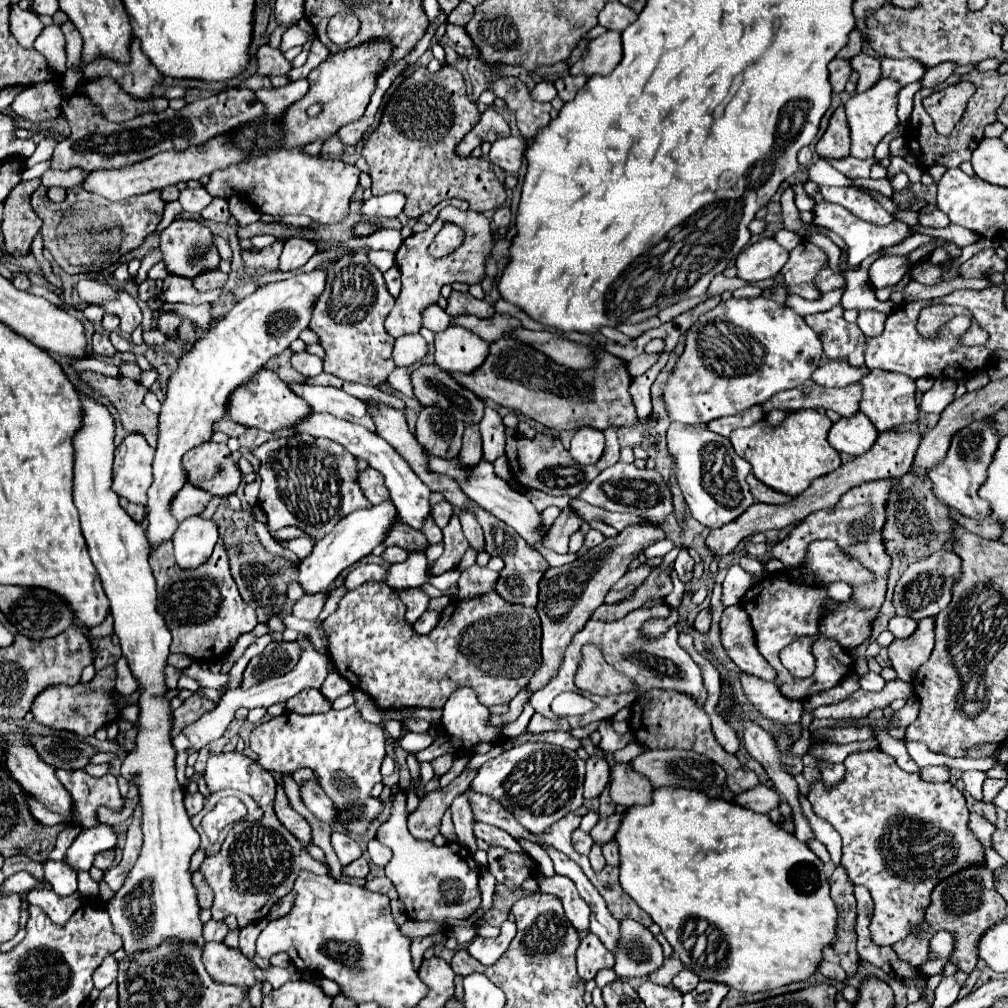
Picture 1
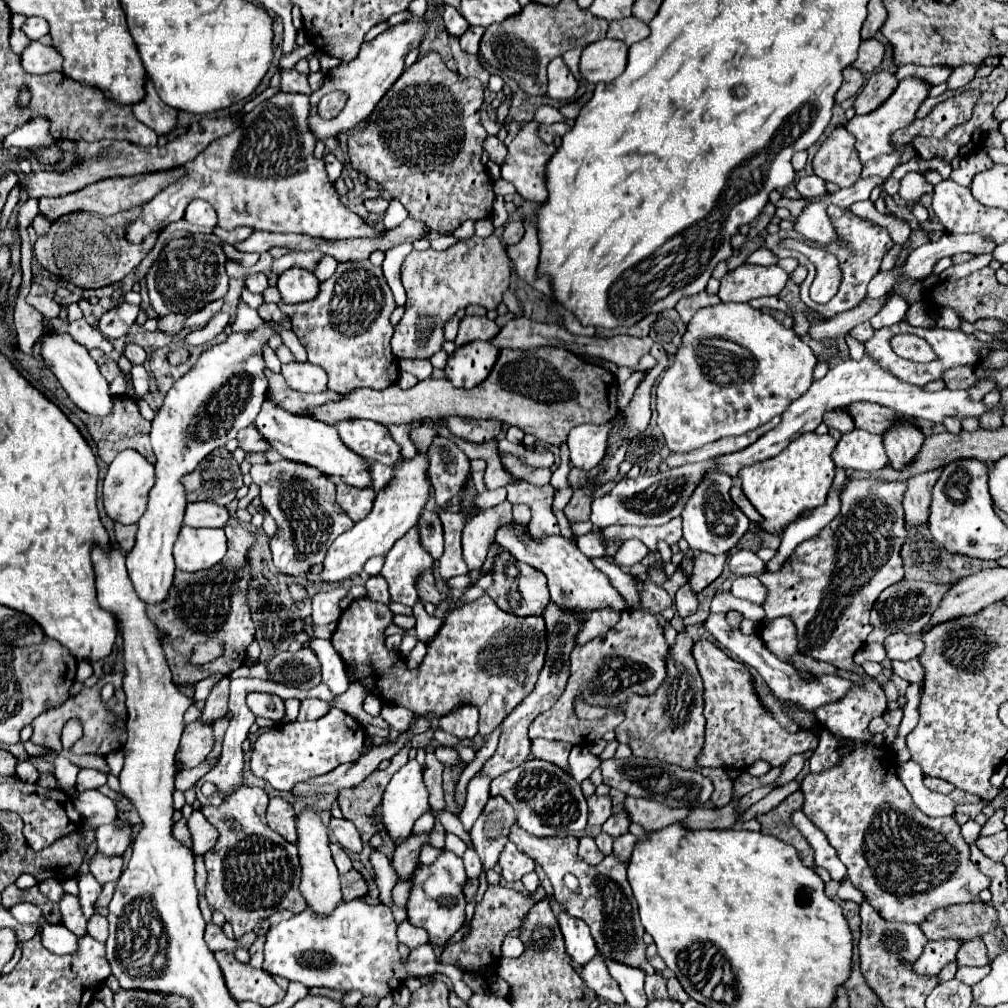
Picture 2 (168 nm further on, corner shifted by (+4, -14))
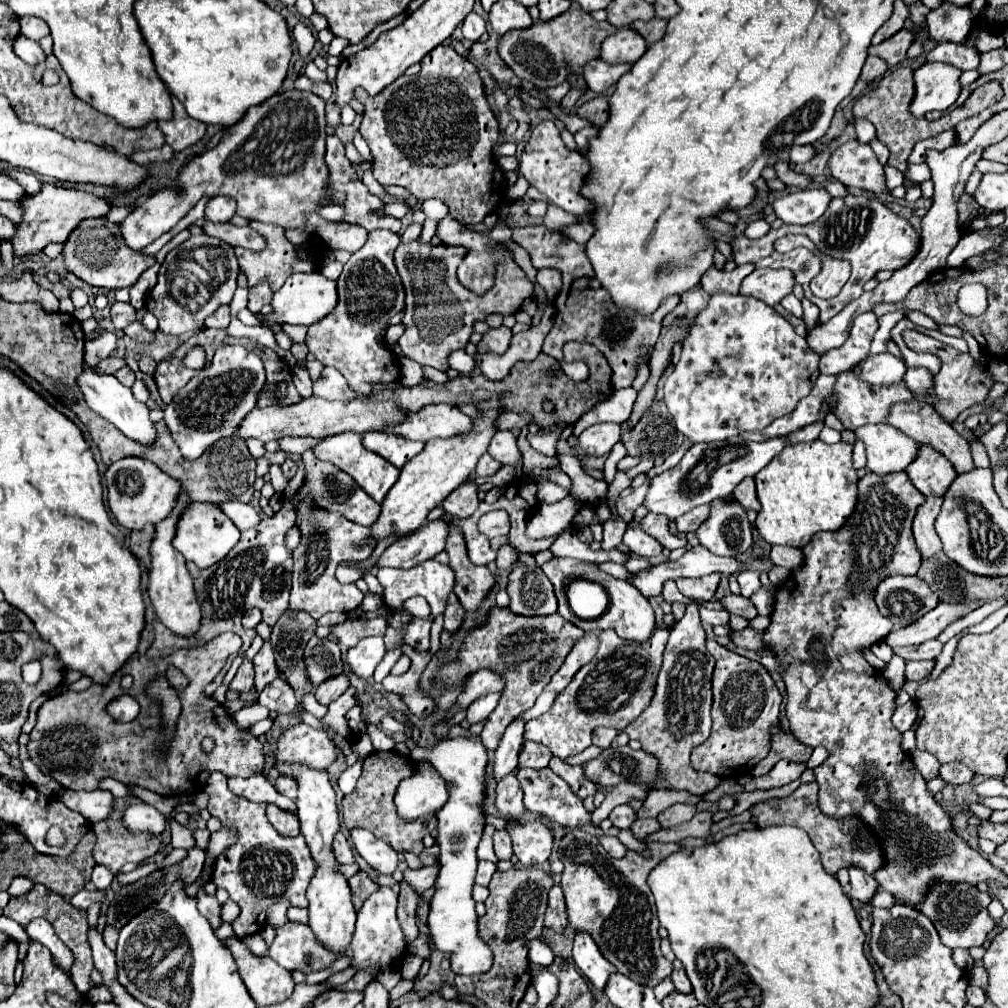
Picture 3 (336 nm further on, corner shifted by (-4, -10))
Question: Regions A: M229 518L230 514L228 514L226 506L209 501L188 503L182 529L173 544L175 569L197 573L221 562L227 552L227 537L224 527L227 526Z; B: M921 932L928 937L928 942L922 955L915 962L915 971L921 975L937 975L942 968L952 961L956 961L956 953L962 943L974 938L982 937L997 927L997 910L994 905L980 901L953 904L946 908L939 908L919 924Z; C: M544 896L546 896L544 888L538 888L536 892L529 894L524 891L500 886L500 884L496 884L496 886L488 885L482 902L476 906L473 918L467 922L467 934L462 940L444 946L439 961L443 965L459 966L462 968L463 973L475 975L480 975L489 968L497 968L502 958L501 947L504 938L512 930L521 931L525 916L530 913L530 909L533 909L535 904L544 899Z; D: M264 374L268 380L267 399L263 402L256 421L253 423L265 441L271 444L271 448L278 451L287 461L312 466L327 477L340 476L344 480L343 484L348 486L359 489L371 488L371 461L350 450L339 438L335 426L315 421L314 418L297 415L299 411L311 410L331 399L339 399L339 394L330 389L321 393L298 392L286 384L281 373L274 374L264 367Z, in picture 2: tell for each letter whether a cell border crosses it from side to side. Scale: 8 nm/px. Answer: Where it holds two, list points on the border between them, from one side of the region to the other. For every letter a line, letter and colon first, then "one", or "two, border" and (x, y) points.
A: two, border (183, 525), (191, 527), (219, 527), (223, 529)
B: two, border (929, 941), (953, 936), (962, 942)
C: one
D: two, border (266, 399), (281, 407), (296, 414)

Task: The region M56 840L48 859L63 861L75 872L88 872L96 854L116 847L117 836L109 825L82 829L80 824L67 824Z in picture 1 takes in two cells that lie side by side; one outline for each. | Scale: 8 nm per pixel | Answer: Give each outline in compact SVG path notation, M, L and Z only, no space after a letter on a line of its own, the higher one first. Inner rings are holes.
M67 824L66 828L64 828L56 838L57 841L55 843L55 847L48 855L48 859L56 860L58 862L63 861L64 854L66 854L68 846L74 842L75 838L78 837L78 834L81 831L82 827L80 824Z
M109 825L82 829L74 842L68 846L63 862L75 872L88 872L96 854L116 847L117 836Z

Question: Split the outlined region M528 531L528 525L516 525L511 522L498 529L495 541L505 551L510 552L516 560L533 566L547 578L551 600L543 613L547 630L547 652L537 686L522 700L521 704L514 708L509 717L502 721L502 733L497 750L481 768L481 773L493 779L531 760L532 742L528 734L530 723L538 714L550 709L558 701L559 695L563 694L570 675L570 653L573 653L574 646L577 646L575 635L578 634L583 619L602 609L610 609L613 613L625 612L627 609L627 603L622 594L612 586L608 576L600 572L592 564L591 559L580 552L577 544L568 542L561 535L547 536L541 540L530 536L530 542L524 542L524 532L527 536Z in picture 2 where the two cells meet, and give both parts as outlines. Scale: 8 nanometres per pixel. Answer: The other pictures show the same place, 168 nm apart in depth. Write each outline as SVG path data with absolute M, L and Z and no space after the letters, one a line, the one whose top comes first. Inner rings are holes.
M511 522L498 529L495 541L516 560L533 566L535 570L539 570L546 576L551 603L556 605L559 611L571 613L579 621L602 609L610 609L613 613L626 611L627 603L622 594L612 586L608 576L600 572L592 564L591 559L580 552L577 544L568 542L561 535L547 536L541 540L530 536L530 542L524 542L524 532L527 536L528 531L528 525L516 525Z
M552 603L546 606L543 618L545 619L547 630L545 664L537 680L537 686L532 690L531 694L526 696L522 703L514 708L514 711L505 721L502 721L502 733L497 750L481 768L481 773L493 779L505 774L505 772L517 769L518 766L523 765L523 762L531 760L532 742L528 734L530 723L538 714L550 709L566 688L570 675L570 653L573 653L574 646L577 646L575 644L575 635L578 634L582 621L579 621L571 613L559 611L558 607Z

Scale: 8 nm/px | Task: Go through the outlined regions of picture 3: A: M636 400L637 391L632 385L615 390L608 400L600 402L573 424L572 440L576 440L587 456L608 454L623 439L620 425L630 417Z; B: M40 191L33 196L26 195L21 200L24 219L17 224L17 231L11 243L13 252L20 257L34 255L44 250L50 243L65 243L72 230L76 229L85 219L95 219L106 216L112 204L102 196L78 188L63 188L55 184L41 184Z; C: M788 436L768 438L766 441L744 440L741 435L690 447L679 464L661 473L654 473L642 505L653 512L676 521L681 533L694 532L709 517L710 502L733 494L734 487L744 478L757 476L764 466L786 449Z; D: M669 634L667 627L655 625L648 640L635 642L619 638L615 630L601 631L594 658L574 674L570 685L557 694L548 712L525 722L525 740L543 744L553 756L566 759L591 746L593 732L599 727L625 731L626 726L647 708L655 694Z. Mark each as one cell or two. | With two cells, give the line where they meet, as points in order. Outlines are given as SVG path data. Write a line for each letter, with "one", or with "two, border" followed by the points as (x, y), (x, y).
A: two, border (620, 424), (615, 421), (593, 423), (586, 427), (576, 440)
B: one
C: two, border (708, 505), (706, 503), (696, 505), (674, 519)
D: one

